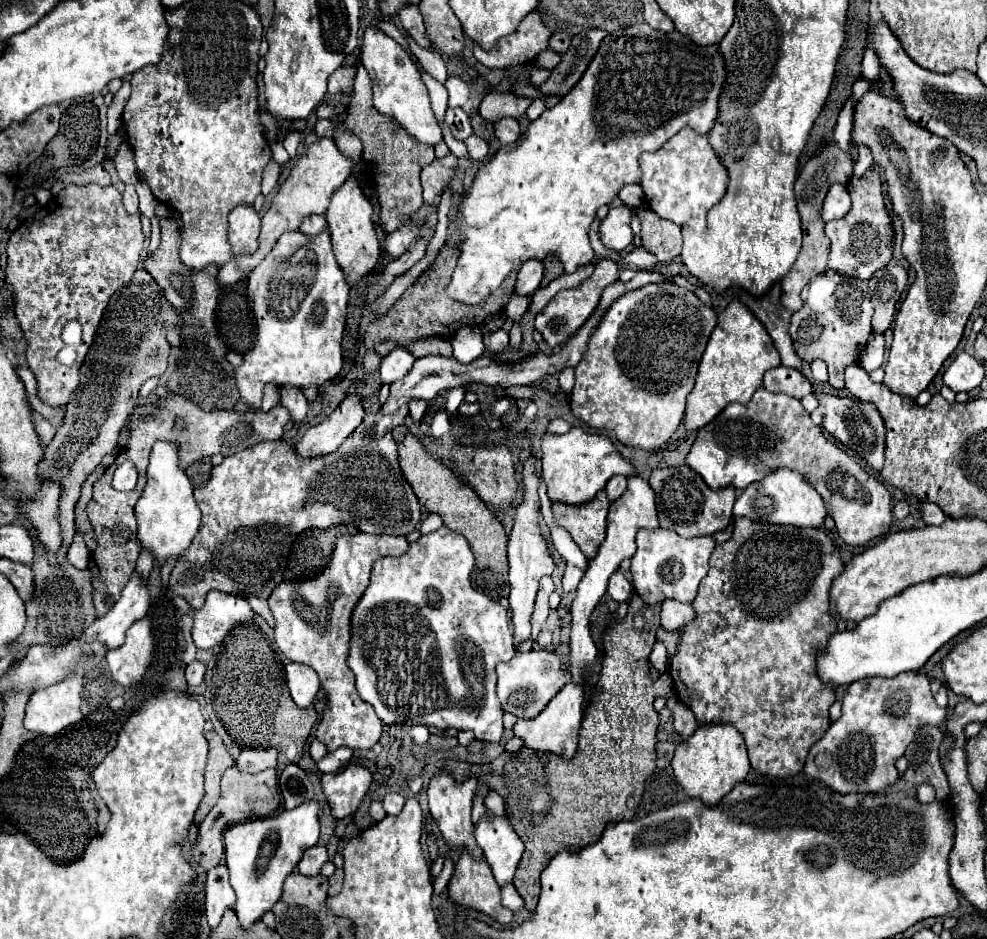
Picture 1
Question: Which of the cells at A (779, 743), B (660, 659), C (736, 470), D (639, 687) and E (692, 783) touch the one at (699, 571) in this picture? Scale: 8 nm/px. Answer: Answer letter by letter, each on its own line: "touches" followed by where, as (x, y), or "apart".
A: touches (705, 574)
B: apart
C: apart
D: touches (644, 601)
E: apart

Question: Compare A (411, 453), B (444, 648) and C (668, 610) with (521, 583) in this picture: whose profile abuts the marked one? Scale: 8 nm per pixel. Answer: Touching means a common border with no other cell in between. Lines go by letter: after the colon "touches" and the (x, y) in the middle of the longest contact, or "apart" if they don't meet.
A: touches (508, 567)
B: touches (513, 639)
C: apart

